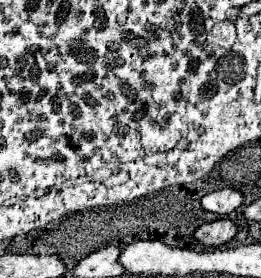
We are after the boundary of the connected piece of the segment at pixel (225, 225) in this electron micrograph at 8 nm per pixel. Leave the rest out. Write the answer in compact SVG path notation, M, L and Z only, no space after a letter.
M215 220L203 224L203 228L195 230L195 238L205 246L223 246L233 240L237 234L237 226L231 220Z

